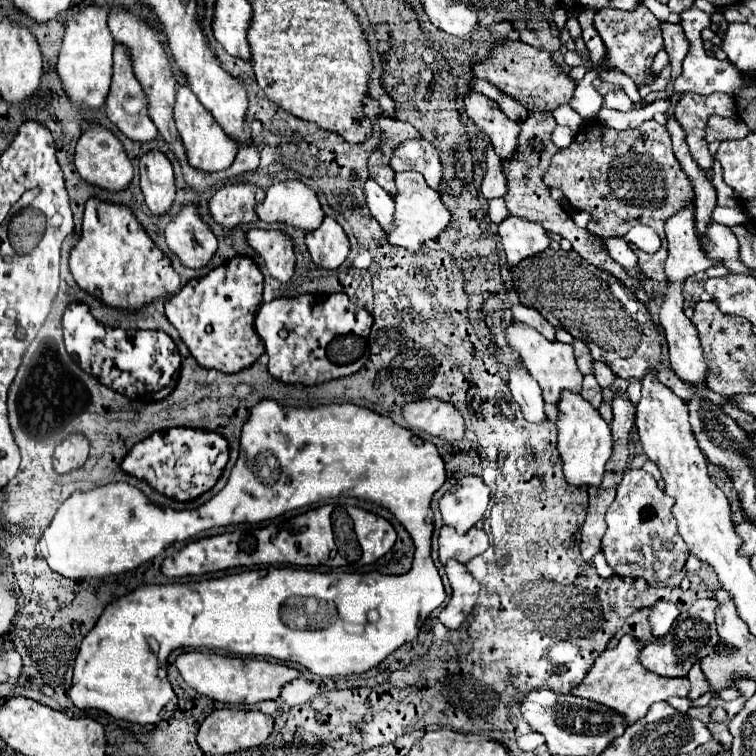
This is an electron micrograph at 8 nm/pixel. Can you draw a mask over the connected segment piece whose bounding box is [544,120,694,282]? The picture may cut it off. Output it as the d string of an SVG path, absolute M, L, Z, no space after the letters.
M590 120L580 128L568 148L552 156L544 174L544 184L558 188L574 210L590 214L588 230L592 234L622 238L636 224L654 228L662 238L662 248L658 252L646 254L634 244L630 244L630 248L636 252L642 272L650 280L664 282L664 260L668 254L664 220L668 220L676 208L684 208L688 196L694 196L688 176L682 172L672 152L670 134L664 124L648 120L640 128L618 132L600 120Z

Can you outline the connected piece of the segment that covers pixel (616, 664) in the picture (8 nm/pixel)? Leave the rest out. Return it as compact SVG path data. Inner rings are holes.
M624 634L614 648L608 648L606 652L602 652L600 658L596 658L594 666L590 668L590 672L586 674L582 684L572 690L572 694L594 700L598 704L604 704L604 706L624 714L628 724L644 718L646 712L650 710L650 706L656 702L668 700L672 696L686 698L690 694L690 680L686 676L684 678L666 678L666 676L654 674L650 670L644 670L644 666L640 664L642 646L644 646L642 640L638 640L632 634Z

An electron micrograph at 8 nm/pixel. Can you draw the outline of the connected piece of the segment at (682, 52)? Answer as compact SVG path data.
M664 22L662 32L664 32L664 50L668 52L670 62L672 62L672 80L674 80L680 74L684 56L688 54L688 40L682 26L672 24L672 22Z

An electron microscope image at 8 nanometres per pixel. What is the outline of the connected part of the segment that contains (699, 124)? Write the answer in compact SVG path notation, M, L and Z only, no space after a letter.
M716 92L710 96L684 94L674 104L674 116L686 132L686 142L690 146L692 158L700 168L712 166L712 156L708 152L708 142L704 140L704 128L712 115L734 116L736 106L728 94Z

